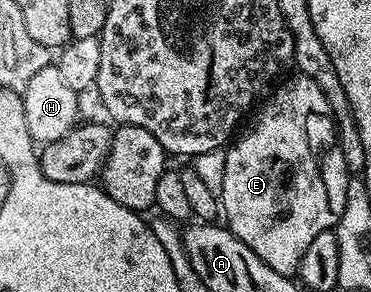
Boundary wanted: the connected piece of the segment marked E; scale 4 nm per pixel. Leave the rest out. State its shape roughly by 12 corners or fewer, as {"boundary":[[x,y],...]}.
{"boundary":[[306,74],[224,151],[230,232],[287,275],[351,177]]}

